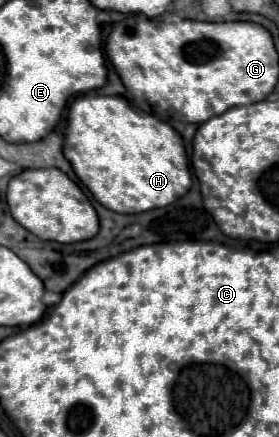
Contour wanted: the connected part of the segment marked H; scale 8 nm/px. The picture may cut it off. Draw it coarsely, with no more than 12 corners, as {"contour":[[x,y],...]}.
{"contour":[[76,97],[64,155],[116,213],[192,187],[182,137],[124,97]]}

